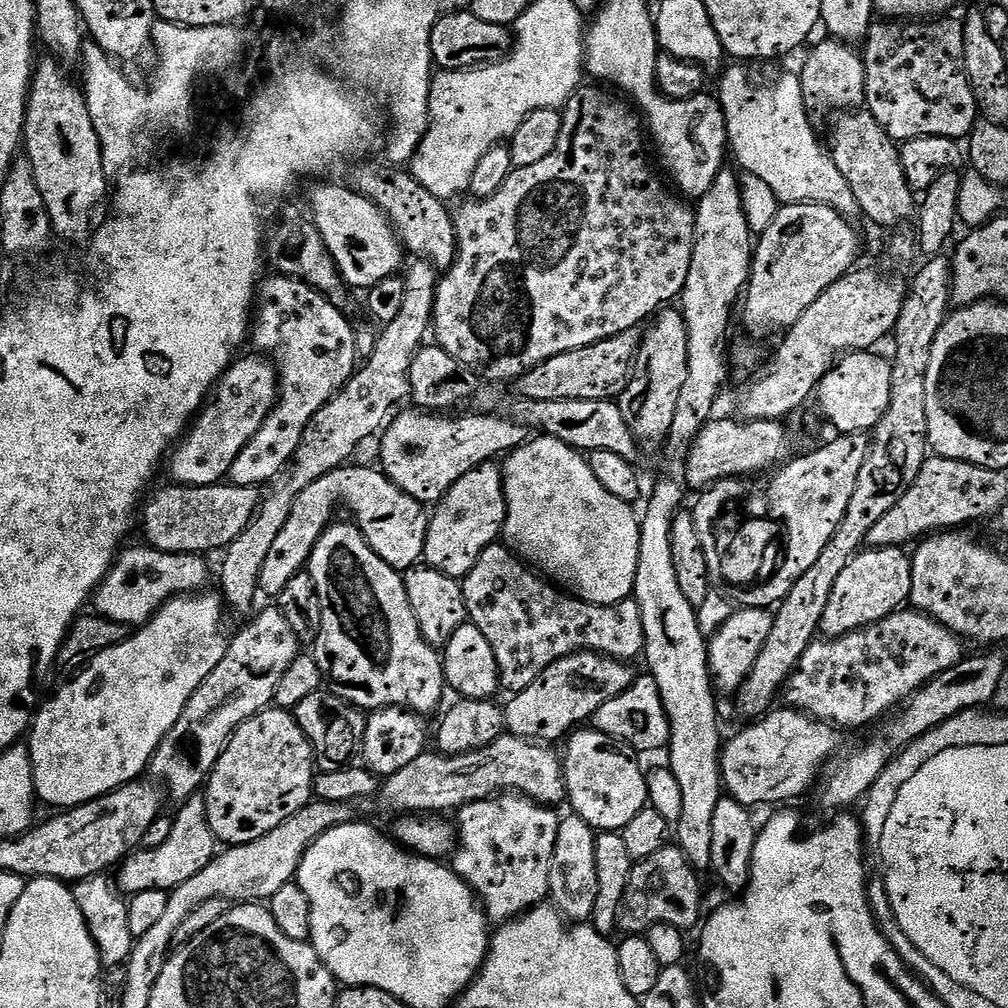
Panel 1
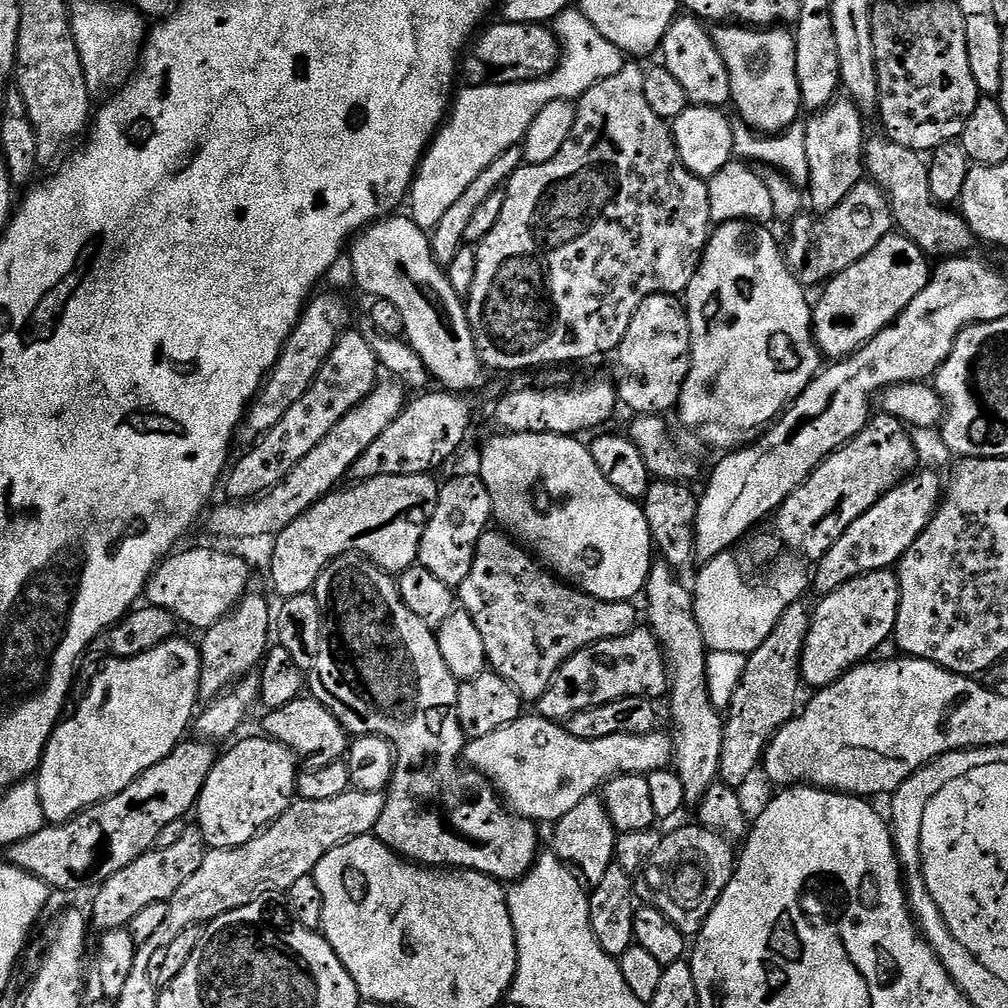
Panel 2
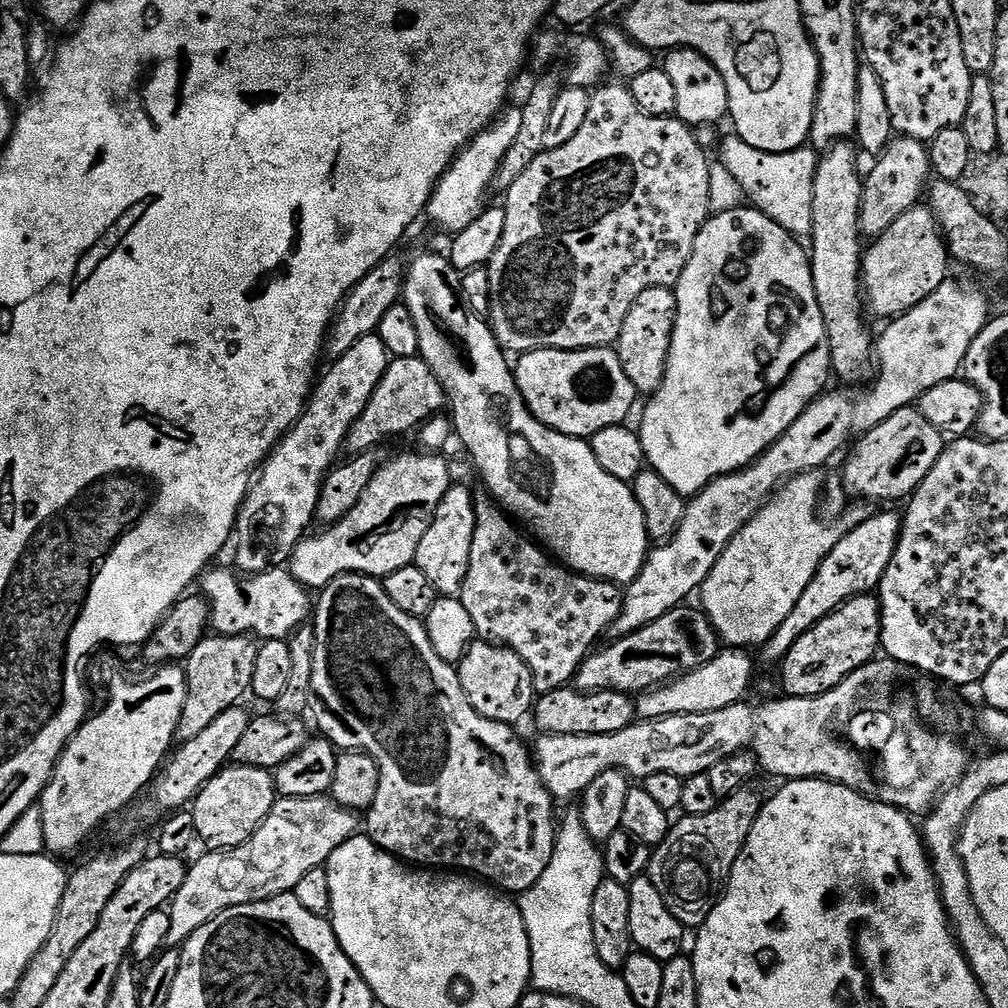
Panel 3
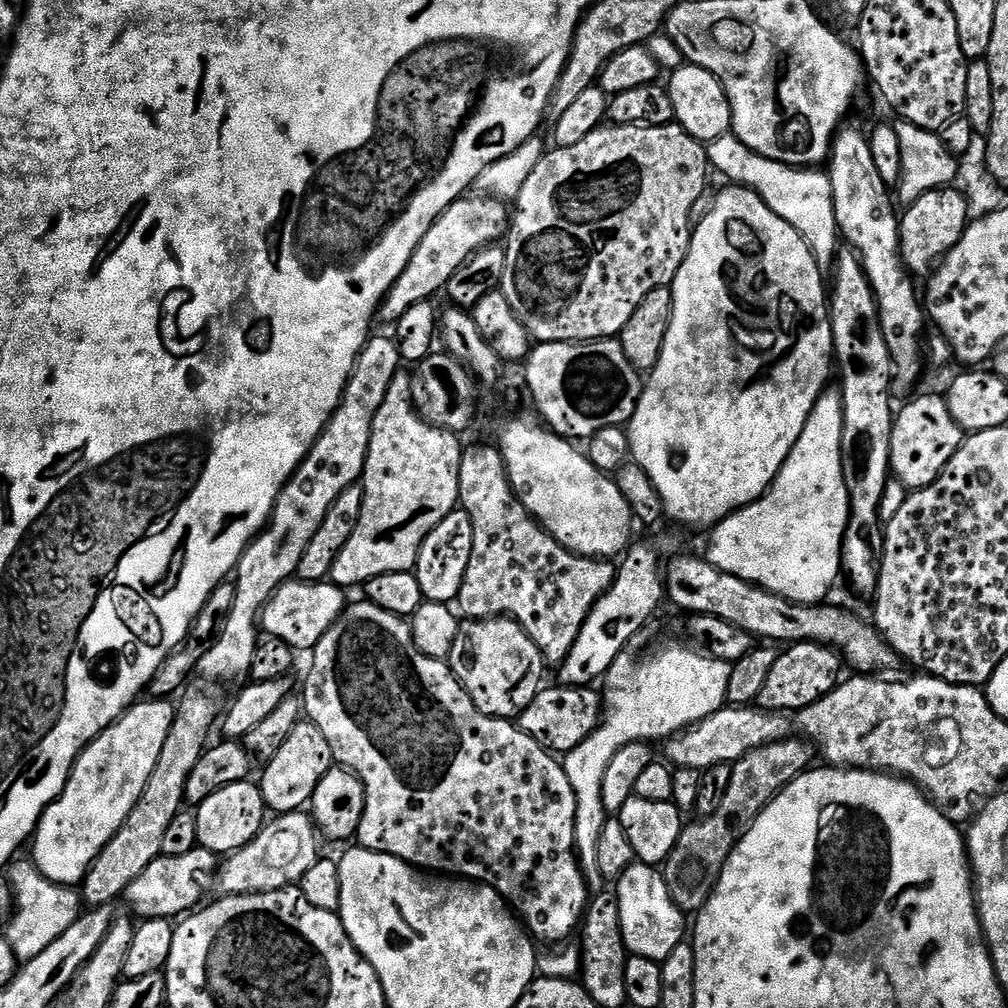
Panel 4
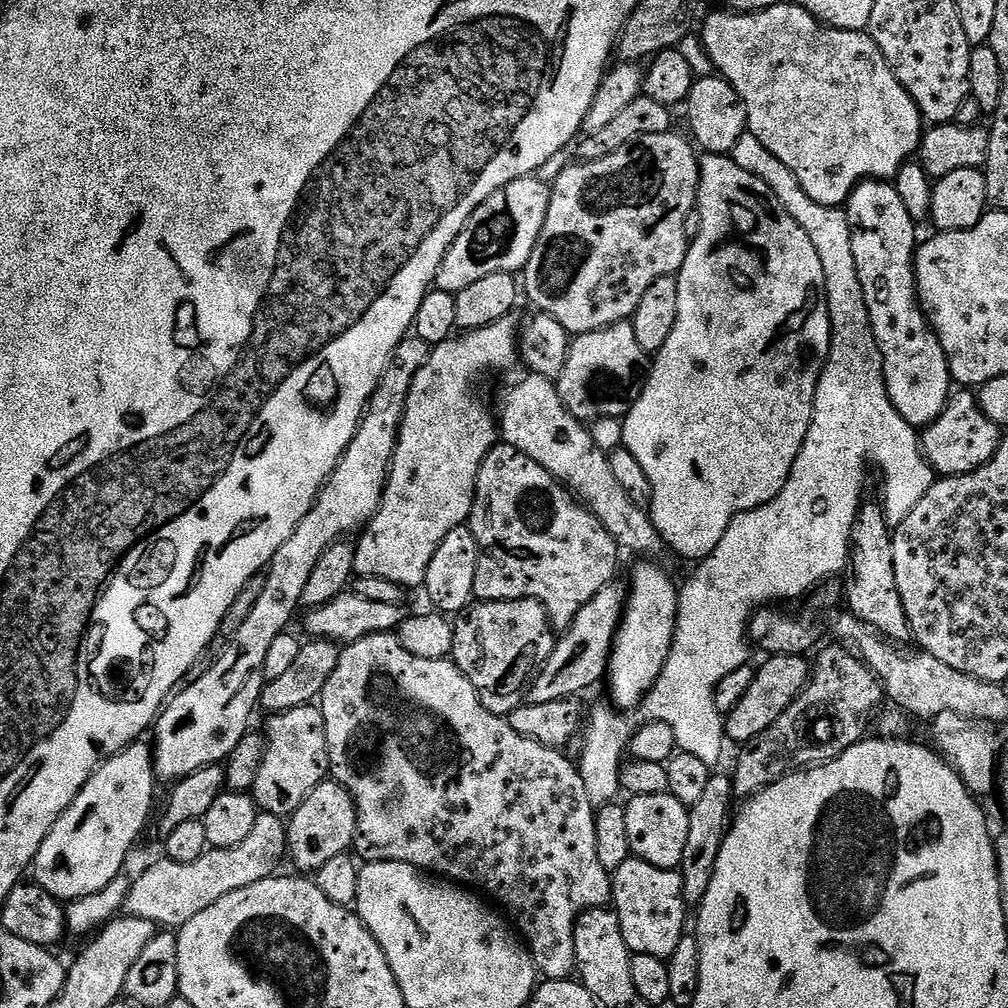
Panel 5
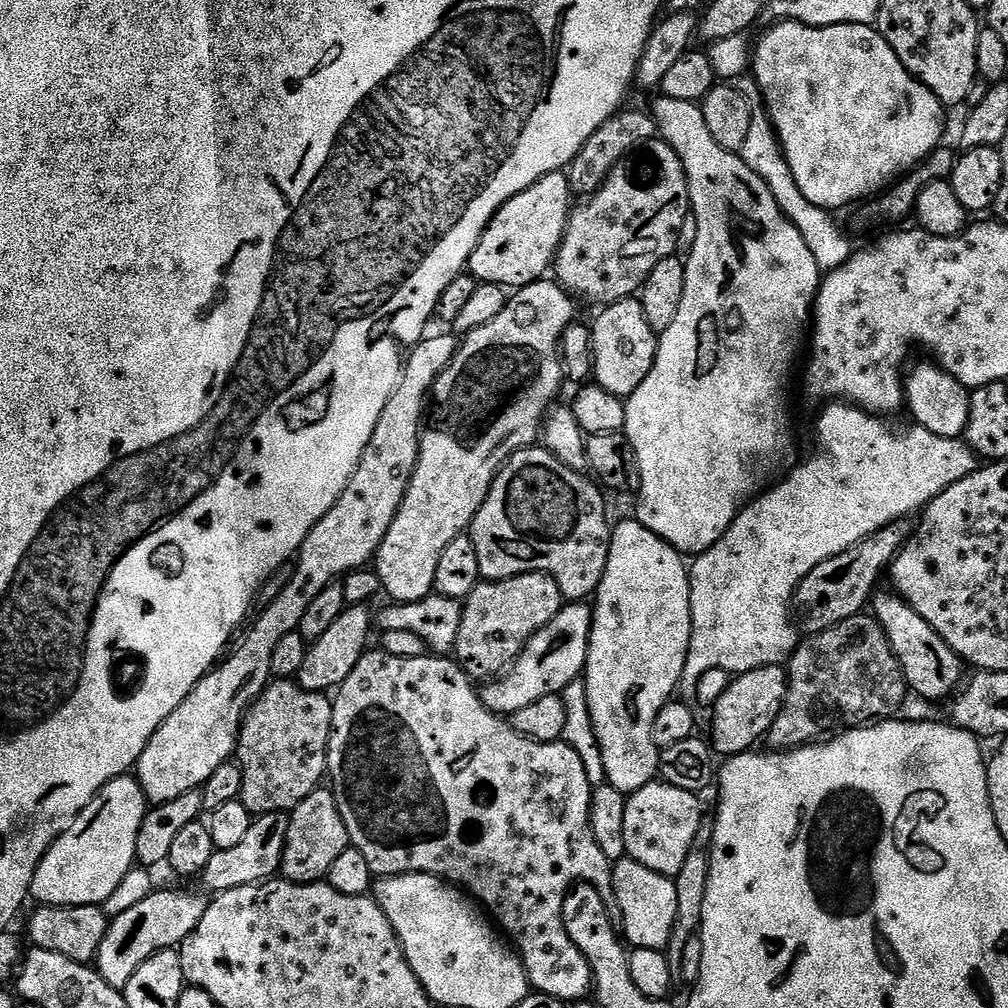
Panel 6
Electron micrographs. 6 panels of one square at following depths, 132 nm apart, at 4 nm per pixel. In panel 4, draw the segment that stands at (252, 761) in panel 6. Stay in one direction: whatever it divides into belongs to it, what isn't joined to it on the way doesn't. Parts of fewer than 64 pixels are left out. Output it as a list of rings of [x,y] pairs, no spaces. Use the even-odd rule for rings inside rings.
[[[301,722],[294,726],[294,734],[286,738],[285,744],[278,749],[278,754],[270,758],[264,765],[264,777],[258,780],[258,787],[264,807],[269,813],[301,811],[311,801],[314,790],[318,790],[318,782],[334,767],[330,742],[326,742],[326,734],[318,730],[311,722]]]

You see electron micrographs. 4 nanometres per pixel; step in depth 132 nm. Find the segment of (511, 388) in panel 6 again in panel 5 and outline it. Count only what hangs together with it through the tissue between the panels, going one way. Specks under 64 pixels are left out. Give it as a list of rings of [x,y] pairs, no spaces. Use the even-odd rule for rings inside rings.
[[[515,315],[502,318],[485,328],[473,328],[451,340],[435,345],[426,362],[414,374],[408,390],[404,415],[400,417],[400,433],[392,464],[388,467],[388,481],[380,505],[359,533],[355,541],[354,566],[356,576],[377,576],[399,584],[405,590],[419,589],[426,578],[434,550],[450,534],[450,530],[463,528],[472,514],[472,499],[476,493],[478,470],[498,443],[498,420],[484,400],[476,397],[472,380],[479,376],[492,376],[495,372],[508,372],[518,364],[518,320]]]

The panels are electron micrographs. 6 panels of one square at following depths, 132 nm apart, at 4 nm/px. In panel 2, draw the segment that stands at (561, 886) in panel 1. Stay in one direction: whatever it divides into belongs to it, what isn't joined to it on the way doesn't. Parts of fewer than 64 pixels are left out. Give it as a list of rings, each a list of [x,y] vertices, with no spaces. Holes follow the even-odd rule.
[[[596,794],[582,798],[582,802],[578,802],[570,814],[566,814],[566,818],[556,821],[554,831],[556,837],[553,838],[551,847],[556,855],[579,873],[585,885],[595,886],[602,882],[602,874],[614,867],[618,835],[603,799]]]

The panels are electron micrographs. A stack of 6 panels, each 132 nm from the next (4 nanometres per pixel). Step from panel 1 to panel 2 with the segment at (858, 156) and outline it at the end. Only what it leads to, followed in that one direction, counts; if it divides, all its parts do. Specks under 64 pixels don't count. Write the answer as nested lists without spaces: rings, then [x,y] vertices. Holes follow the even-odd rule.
[[[881,138],[881,140],[869,139],[864,149],[864,166],[872,183],[880,187],[884,195],[888,197],[895,227],[903,235],[913,240],[923,250],[925,256],[929,258],[947,258],[949,256],[963,256],[973,251],[974,235],[961,213],[933,201],[930,194],[930,174],[928,173],[925,157],[921,153],[910,150],[906,146],[898,146],[893,140],[887,138]]]

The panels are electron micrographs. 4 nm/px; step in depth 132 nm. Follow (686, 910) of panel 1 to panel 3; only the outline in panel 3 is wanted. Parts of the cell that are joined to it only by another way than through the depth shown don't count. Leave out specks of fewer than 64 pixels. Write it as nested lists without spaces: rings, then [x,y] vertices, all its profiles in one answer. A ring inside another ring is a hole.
[[[752,786],[738,789],[725,800],[719,801],[710,814],[680,818],[677,824],[675,821],[669,827],[663,842],[655,845],[646,875],[650,882],[654,882],[658,894],[662,894],[662,902],[666,902],[670,914],[674,914],[674,918],[678,918],[678,922],[683,924],[685,929],[698,930],[704,925],[706,918],[712,913],[712,907],[727,885],[730,874],[734,870],[734,862],[742,854],[746,838],[762,807],[762,799],[760,800],[759,794],[754,789],[755,787]]]

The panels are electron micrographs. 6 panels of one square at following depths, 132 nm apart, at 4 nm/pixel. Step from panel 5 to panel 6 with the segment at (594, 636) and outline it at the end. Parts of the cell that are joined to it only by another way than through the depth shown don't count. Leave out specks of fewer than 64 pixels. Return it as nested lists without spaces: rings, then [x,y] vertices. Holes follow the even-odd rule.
[[[584,602],[565,603],[559,614],[542,630],[538,630],[538,634],[534,634],[530,638],[530,642],[520,653],[516,663],[499,678],[483,685],[482,699],[484,705],[488,707],[490,712],[510,718],[518,710],[523,710],[525,706],[530,706],[530,702],[538,702],[538,698],[561,695],[572,682],[583,677],[586,658],[588,657],[588,647],[590,646],[591,629],[592,608]]]

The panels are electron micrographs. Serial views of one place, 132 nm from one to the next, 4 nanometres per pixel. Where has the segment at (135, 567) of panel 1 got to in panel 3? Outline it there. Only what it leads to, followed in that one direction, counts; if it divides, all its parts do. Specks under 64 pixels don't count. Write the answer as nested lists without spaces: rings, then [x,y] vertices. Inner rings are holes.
[[[281,566],[272,568],[269,572],[258,572],[248,574],[241,578],[235,571],[227,572],[226,569],[220,568],[217,572],[208,570],[203,573],[202,584],[204,580],[204,589],[202,595],[208,602],[210,609],[210,624],[219,635],[222,636],[251,636],[257,641],[265,640],[288,640],[292,633],[298,628],[305,627],[307,618],[313,611],[314,604],[308,596],[309,589],[303,584],[299,584],[287,567]]]

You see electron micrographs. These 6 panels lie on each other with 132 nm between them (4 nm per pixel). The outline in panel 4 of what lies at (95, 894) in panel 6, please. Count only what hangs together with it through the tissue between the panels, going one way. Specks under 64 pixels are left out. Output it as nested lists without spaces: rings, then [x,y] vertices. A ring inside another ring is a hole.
[[[141,699],[82,750],[62,794],[45,810],[30,844],[32,863],[50,882],[76,886],[83,881],[84,875],[88,873],[93,862],[100,857],[102,850],[110,842],[110,838],[114,838],[114,834],[118,834],[122,822],[126,822],[130,810],[134,810],[138,798],[142,798],[142,794],[146,790],[146,782],[150,782],[150,774],[154,774],[158,754],[162,754],[166,734],[170,734],[170,726],[175,717],[176,704],[171,699]]]

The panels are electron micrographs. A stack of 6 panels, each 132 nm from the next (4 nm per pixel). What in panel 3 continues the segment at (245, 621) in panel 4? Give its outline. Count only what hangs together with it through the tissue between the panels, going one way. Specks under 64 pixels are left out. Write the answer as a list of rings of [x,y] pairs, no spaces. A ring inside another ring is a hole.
[[[373,334],[363,336],[361,340],[354,342],[354,346],[346,350],[346,354],[335,357],[331,363],[328,373],[325,376],[323,373],[313,387],[310,399],[304,405],[303,414],[296,419],[295,426],[278,441],[267,460],[264,461],[262,471],[249,487],[248,497],[244,500],[240,513],[236,515],[234,545],[236,544],[237,566],[235,567],[241,573],[269,572],[270,569],[287,565],[291,561],[294,550],[309,531],[307,528],[316,520],[316,507],[324,477],[341,459],[340,451],[342,453],[345,451],[348,432],[354,426],[354,422],[358,422],[362,410],[366,410],[366,402],[374,398],[374,390],[378,390],[378,384],[386,374],[390,357],[386,346],[382,346],[382,338]]]

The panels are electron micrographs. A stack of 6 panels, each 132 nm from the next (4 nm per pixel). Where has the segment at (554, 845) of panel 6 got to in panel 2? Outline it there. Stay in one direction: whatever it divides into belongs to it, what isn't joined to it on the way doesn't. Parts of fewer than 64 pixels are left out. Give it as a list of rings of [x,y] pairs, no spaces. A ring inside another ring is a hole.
[[[349,554],[330,561],[316,580],[314,595],[318,598],[320,609],[324,615],[324,641],[320,647],[320,653],[316,655],[314,676],[317,676],[320,681],[312,689],[310,688],[312,699],[322,702],[322,706],[326,706],[353,737],[383,736],[384,739],[392,743],[392,750],[396,753],[396,768],[392,771],[392,782],[386,789],[382,818],[378,818],[374,829],[376,839],[381,840],[391,852],[396,852],[404,859],[411,860],[421,866],[481,872],[501,882],[520,880],[532,869],[542,848],[540,836],[536,833],[537,825],[531,820],[524,820],[523,817],[509,810],[487,776],[483,776],[482,773],[475,770],[465,770],[458,763],[466,745],[466,737],[458,718],[460,684],[454,678],[454,674],[450,674],[450,670],[446,670],[446,662],[442,662],[442,650],[438,650],[435,631],[428,628],[426,622],[422,622],[422,618],[410,614],[406,602],[402,602],[400,592],[396,589],[396,580],[383,568],[379,568],[362,556]]]

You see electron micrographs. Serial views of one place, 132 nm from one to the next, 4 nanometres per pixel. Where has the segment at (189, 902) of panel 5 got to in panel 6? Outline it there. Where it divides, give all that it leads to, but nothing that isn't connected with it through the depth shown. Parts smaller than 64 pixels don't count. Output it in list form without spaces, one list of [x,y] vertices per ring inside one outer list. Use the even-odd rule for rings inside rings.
[[[271,812],[265,816],[255,817],[250,831],[243,836],[242,842],[238,842],[238,846],[231,850],[215,851],[210,858],[202,875],[202,881],[209,888],[207,891],[219,894],[226,890],[234,890],[238,886],[262,884],[265,880],[273,879],[278,872],[274,862],[279,861],[280,855],[284,853],[284,839],[287,833],[288,816],[285,813]]]

